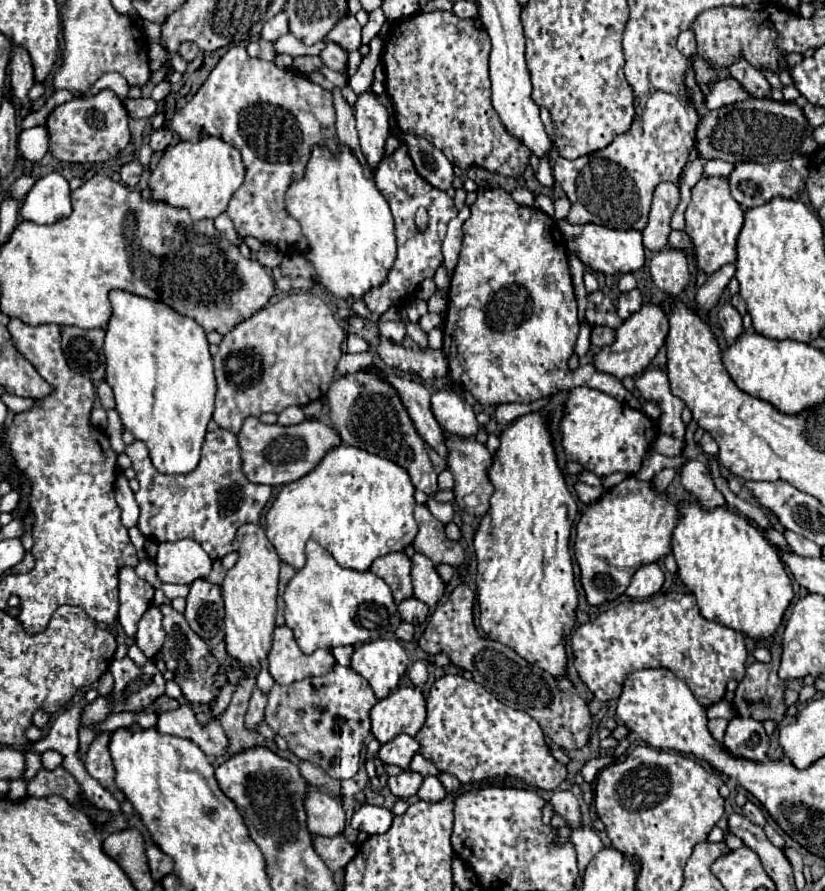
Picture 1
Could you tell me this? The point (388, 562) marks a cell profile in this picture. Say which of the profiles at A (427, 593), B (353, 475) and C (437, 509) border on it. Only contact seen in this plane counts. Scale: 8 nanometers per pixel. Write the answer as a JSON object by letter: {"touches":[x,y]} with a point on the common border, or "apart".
{"A":{"touches":[411,577]},"B":{"touches":[383,556]},"C":"apart"}

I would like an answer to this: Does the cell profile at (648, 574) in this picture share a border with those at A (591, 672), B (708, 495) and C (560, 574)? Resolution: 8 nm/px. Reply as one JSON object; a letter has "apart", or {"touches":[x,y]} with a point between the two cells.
{"A":{"touches":[645,598]},"B":"apart","C":"apart"}

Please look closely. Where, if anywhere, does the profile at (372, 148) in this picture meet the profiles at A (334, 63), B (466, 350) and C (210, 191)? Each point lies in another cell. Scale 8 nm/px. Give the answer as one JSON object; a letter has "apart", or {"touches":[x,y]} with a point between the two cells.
{"A":"apart","B":"apart","C":"apart"}

